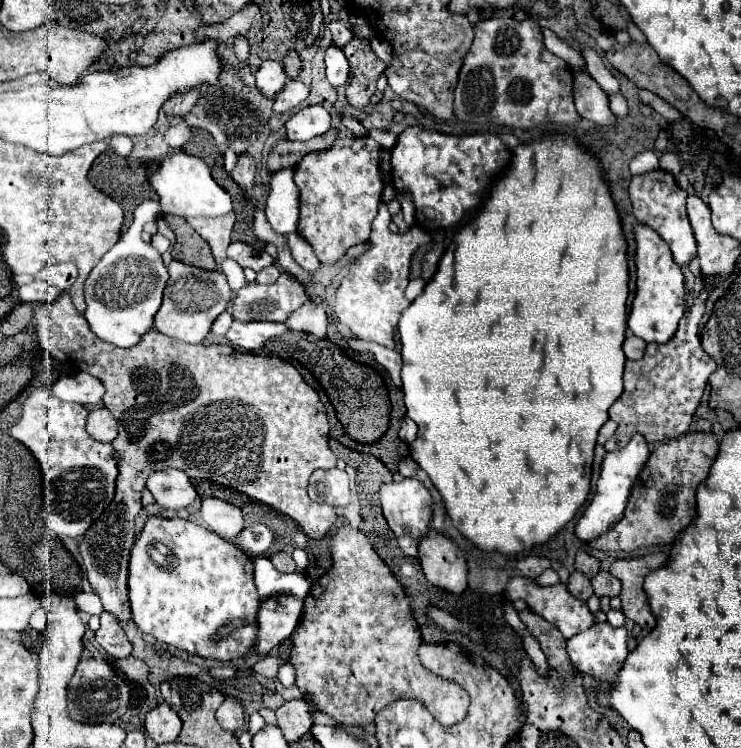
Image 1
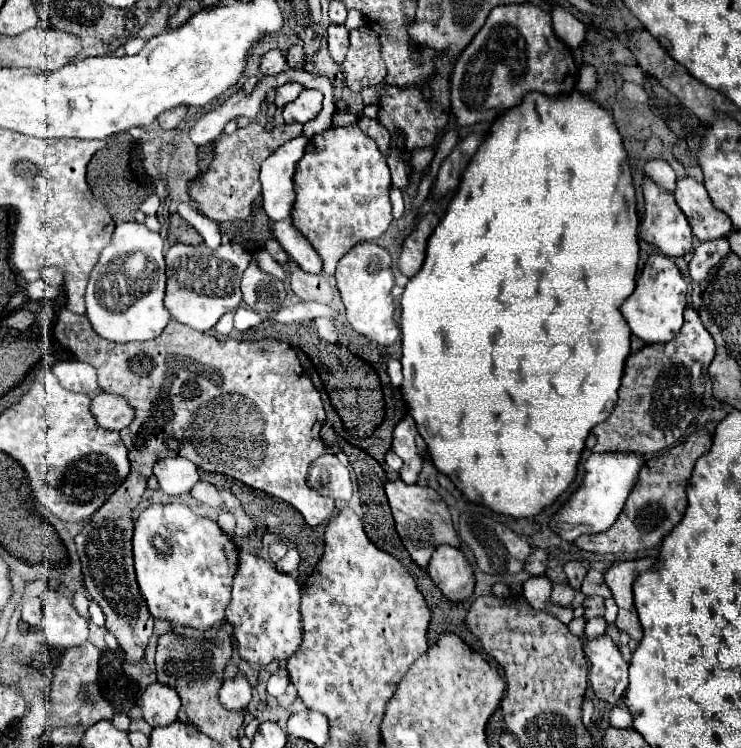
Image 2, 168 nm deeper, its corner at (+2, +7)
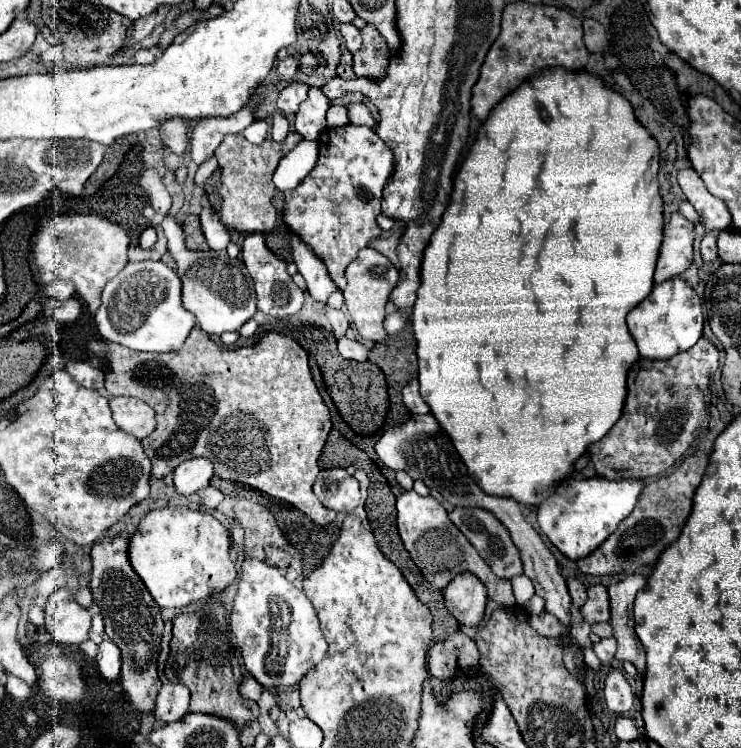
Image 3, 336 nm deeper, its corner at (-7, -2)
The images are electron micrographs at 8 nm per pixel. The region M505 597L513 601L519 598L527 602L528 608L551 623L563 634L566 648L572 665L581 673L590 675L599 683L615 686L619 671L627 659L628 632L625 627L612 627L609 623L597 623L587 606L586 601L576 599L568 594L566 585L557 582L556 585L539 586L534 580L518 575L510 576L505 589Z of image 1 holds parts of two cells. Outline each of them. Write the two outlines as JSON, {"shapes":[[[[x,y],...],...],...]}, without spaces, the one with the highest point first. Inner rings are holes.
{"shapes":[[[[510,576],[510,581],[507,582],[505,589],[505,597],[511,602],[517,601],[519,598],[524,599],[529,606],[528,608],[551,623],[551,626],[556,627],[563,634],[565,640],[571,639],[581,631],[586,631],[588,627],[593,627],[596,622],[586,601],[581,601],[581,599],[576,599],[568,594],[566,585],[559,582],[556,585],[541,587],[528,577]]],[[[595,622],[593,627],[588,627],[586,631],[581,631],[566,640],[566,648],[572,665],[599,683],[615,686],[619,671],[622,671],[628,653],[630,653],[627,650],[628,635],[625,627],[615,628],[606,622]]]]}

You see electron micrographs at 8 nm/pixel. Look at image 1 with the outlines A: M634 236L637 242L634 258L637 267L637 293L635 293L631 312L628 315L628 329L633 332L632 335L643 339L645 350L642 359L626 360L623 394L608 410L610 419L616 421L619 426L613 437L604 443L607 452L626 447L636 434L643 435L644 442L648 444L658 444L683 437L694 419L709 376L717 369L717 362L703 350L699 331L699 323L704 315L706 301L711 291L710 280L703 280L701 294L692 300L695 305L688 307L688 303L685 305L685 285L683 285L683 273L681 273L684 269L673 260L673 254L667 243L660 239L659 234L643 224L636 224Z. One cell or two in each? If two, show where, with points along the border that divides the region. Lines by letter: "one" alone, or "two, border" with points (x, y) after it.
A: two, border (687, 306), (678, 322), (676, 330), (667, 342), (648, 342), (645, 344)

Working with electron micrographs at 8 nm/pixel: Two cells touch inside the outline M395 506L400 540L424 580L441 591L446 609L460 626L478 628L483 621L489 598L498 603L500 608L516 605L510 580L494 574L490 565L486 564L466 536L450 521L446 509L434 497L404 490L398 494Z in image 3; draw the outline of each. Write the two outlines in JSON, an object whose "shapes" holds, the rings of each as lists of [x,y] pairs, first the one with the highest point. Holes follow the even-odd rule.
{"shapes":[[[[404,490],[398,494],[395,506],[400,540],[412,561],[420,569],[424,580],[434,589],[442,591],[457,575],[468,572],[482,580],[486,586],[487,596],[498,603],[500,608],[516,605],[510,580],[494,574],[490,565],[486,564],[476,548],[467,541],[466,536],[450,521],[446,509],[434,497],[418,495],[414,490]]],[[[461,573],[441,591],[446,609],[460,626],[478,628],[486,611],[486,586],[473,573]]]]}

